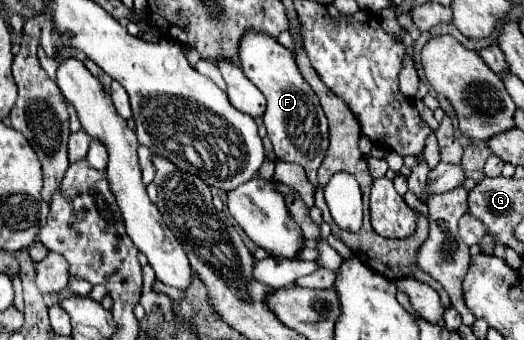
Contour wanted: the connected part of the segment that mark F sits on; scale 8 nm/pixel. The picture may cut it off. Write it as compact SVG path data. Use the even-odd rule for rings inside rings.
M251 31L251 35L243 35L243 43L239 43L239 65L245 77L267 99L263 123L267 127L267 137L271 139L277 159L301 165L313 187L319 187L317 169L329 147L327 119L317 95L299 73L293 53L279 45L277 39L271 39L271 35L255 35Z

